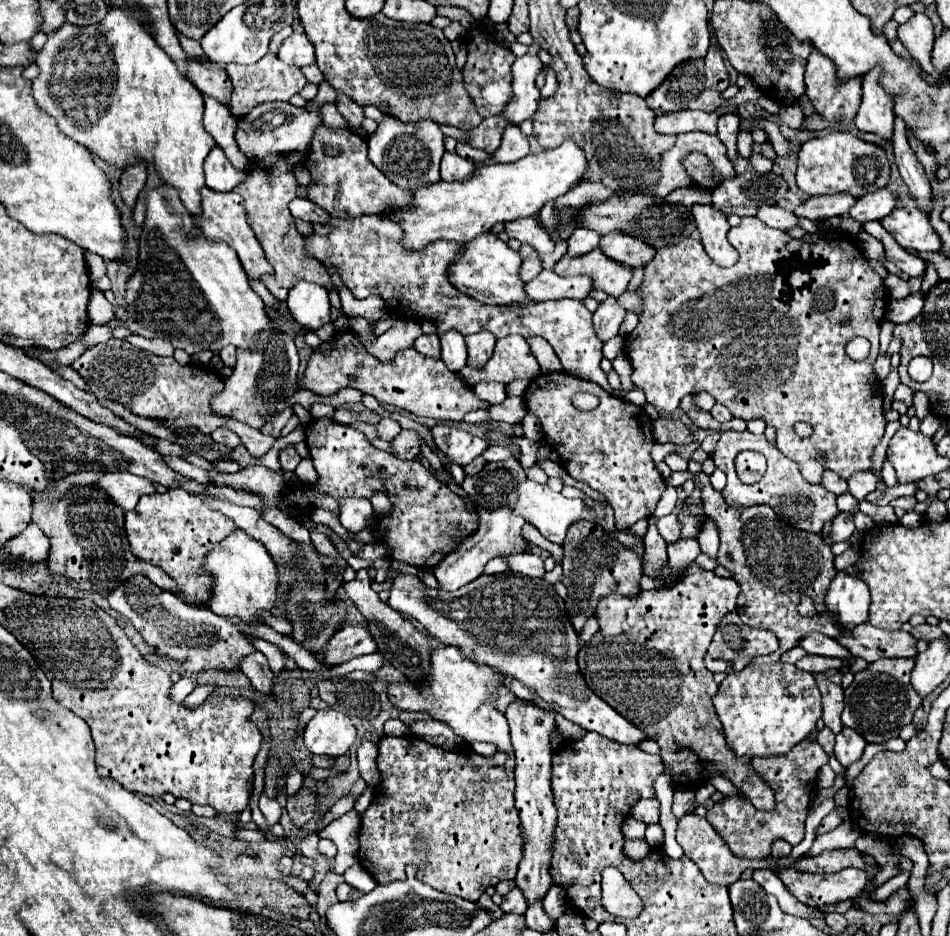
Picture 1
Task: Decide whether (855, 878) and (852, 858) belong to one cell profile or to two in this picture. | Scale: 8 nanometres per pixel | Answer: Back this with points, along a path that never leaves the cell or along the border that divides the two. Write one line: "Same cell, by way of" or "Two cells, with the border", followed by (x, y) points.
Two cells, with the border (794, 864), (795, 870), (799, 870), (799, 872), (822, 875), (839, 873), (848, 867), (857, 867), (868, 871), (872, 879)

